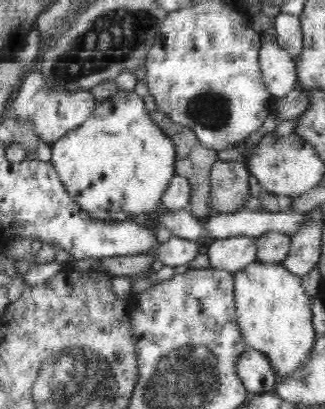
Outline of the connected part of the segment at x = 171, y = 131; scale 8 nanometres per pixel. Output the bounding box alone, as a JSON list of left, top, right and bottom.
[149,110,219,219]

